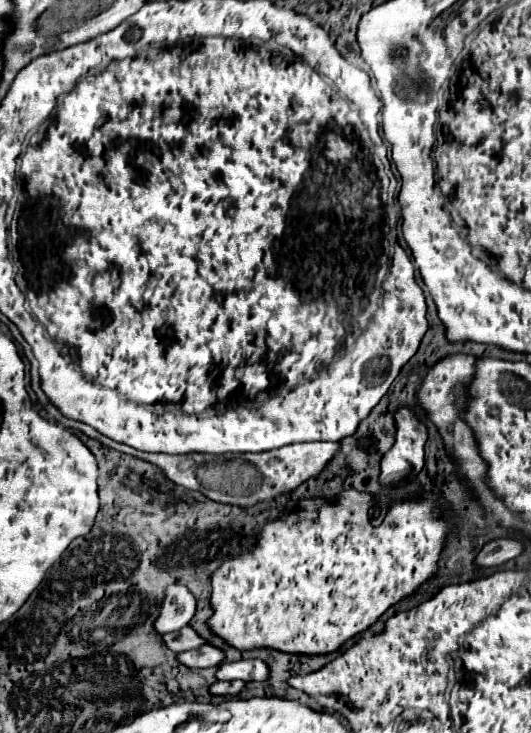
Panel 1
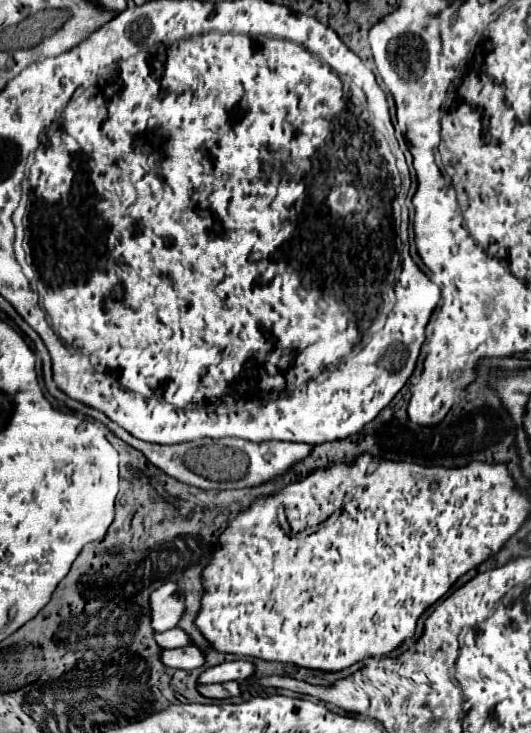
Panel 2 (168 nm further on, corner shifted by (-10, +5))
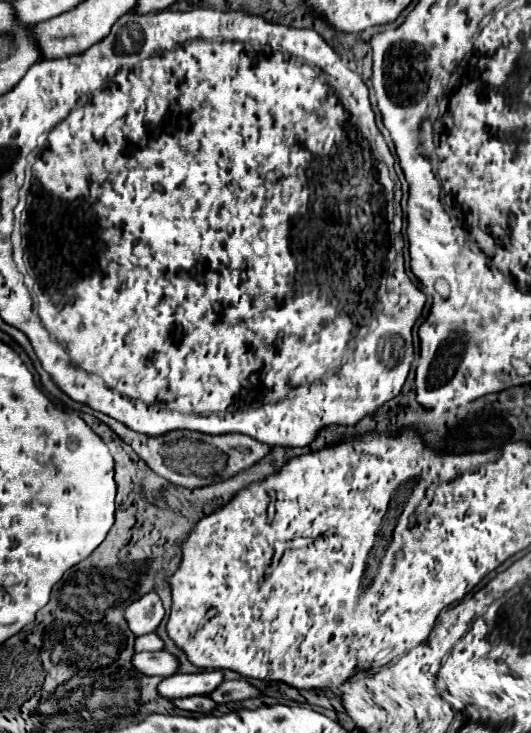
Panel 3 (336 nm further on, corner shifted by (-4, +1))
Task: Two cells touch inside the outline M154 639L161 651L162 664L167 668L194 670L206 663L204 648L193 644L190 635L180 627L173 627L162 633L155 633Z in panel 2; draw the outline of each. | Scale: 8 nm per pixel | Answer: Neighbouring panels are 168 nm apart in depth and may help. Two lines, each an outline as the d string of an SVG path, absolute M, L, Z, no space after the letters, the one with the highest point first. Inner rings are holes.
M173 627L162 633L155 633L154 639L162 650L175 649L177 647L193 644L190 635L180 627Z
M190 644L161 651L161 660L167 668L194 670L206 663L206 653L204 648Z

